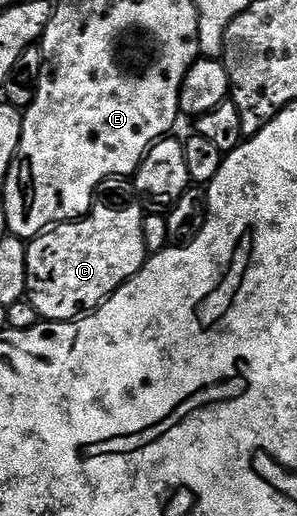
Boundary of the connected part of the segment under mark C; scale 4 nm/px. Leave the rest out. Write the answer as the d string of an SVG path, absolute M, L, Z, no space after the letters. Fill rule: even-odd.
M132 200L126 205L94 204L87 216L55 225L28 242L25 292L38 318L76 321L98 309L143 268L147 260L143 239L146 210L140 200Z

